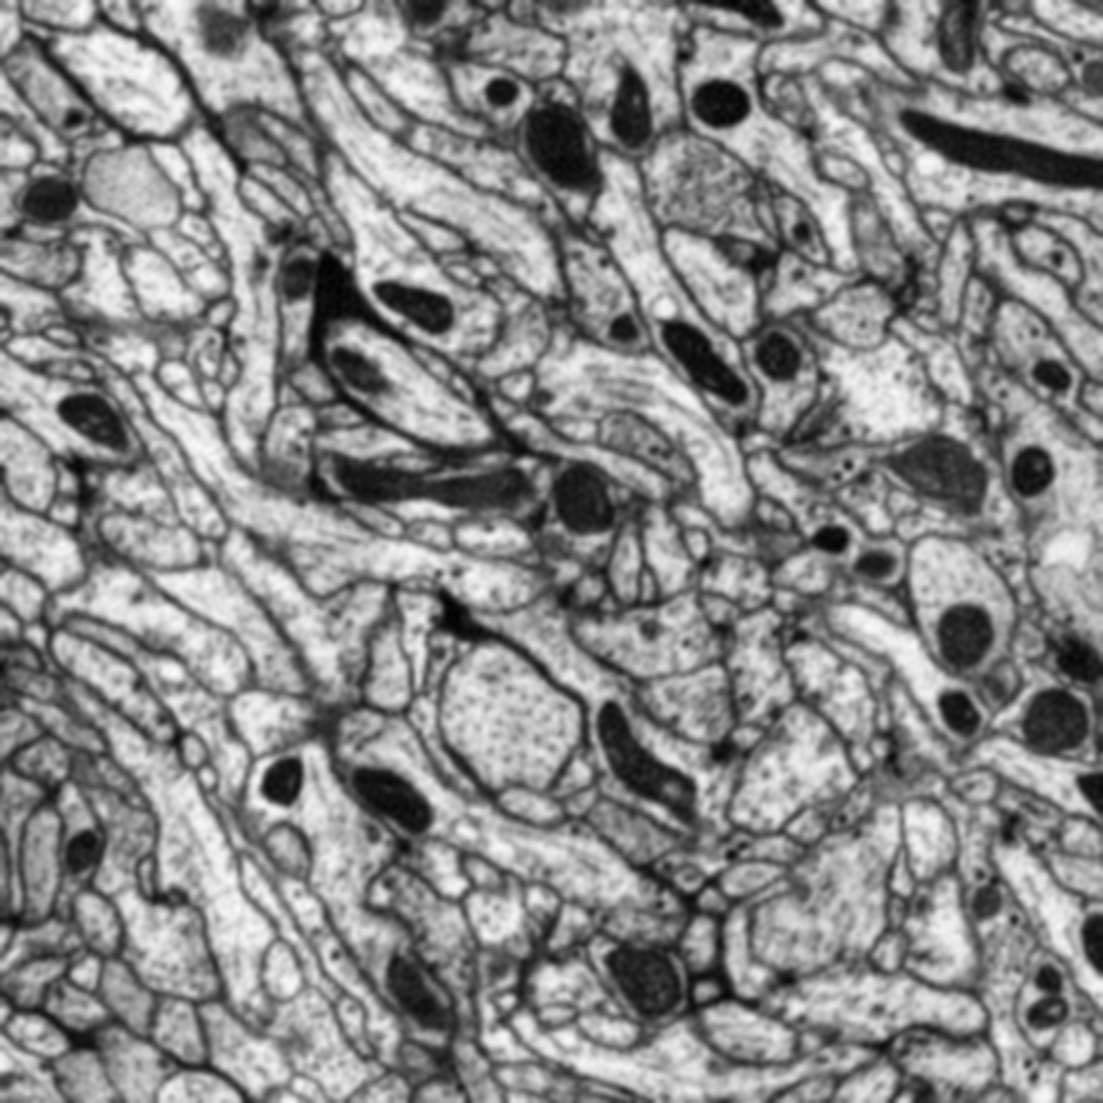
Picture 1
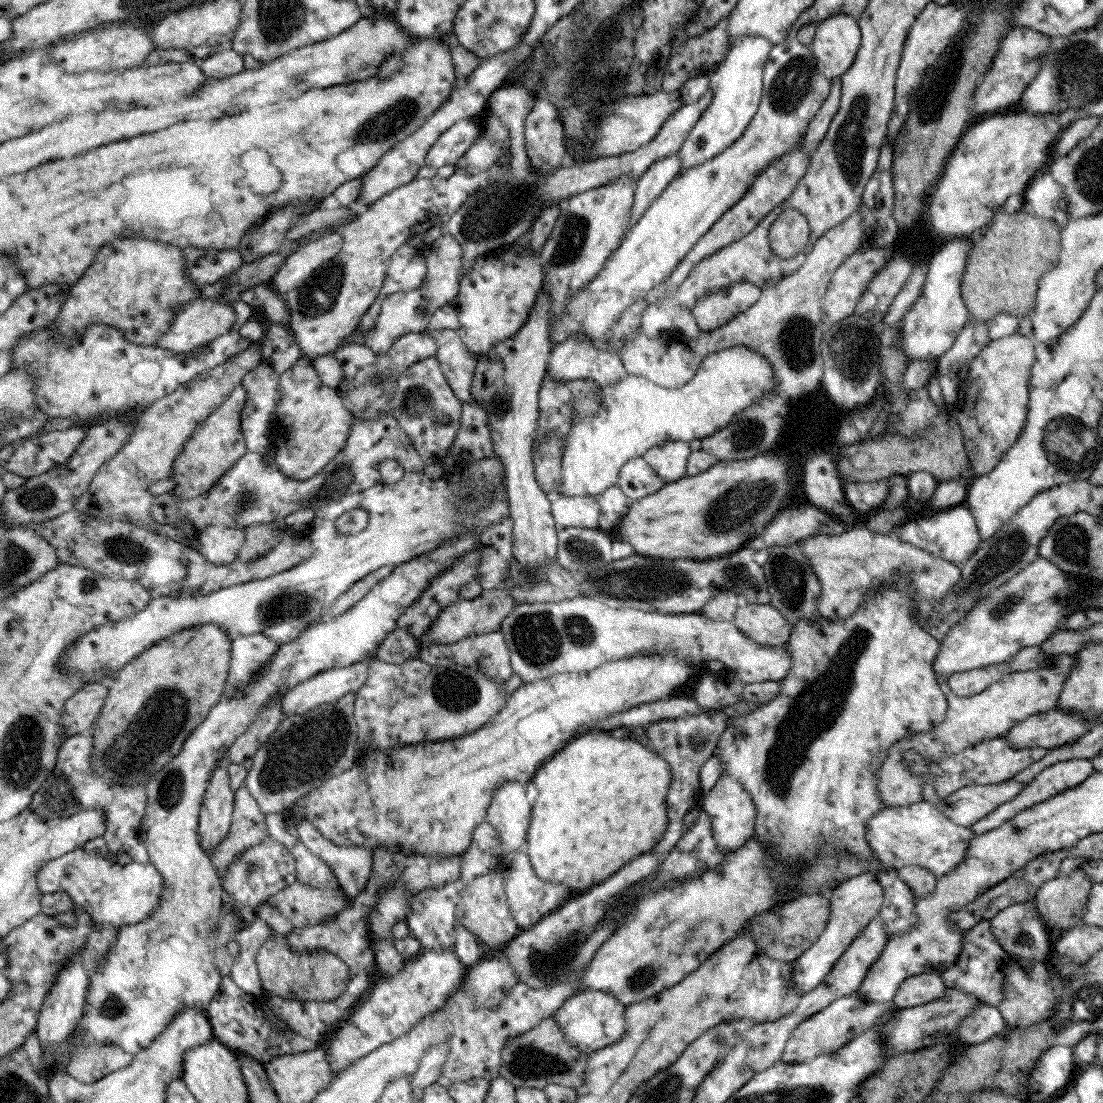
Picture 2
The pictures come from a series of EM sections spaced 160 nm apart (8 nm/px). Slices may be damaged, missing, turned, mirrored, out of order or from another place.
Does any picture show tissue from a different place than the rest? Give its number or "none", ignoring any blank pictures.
none

